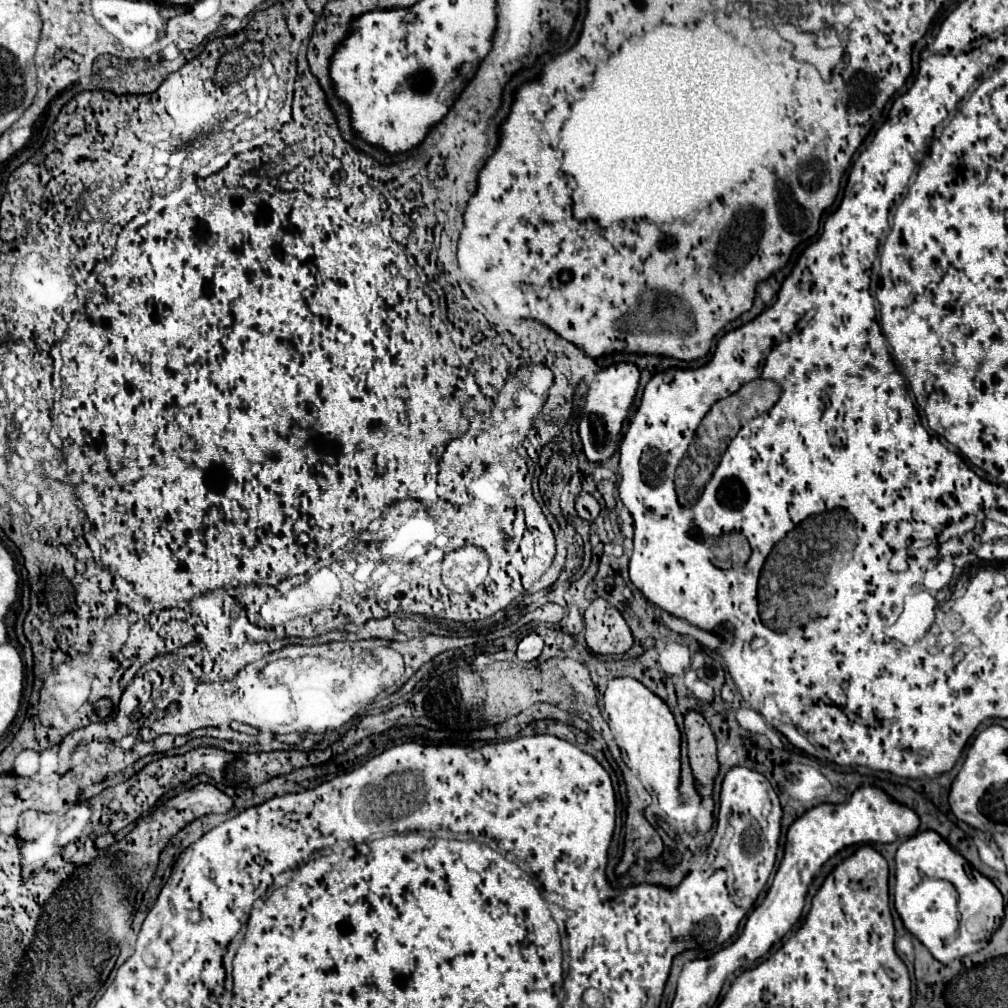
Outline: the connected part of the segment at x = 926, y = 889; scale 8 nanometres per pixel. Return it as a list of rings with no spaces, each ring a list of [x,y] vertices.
[[[934,830],[918,832],[900,844],[896,852],[894,906],[904,926],[944,964],[984,950],[1004,920],[1004,900],[994,882],[972,868]]]

